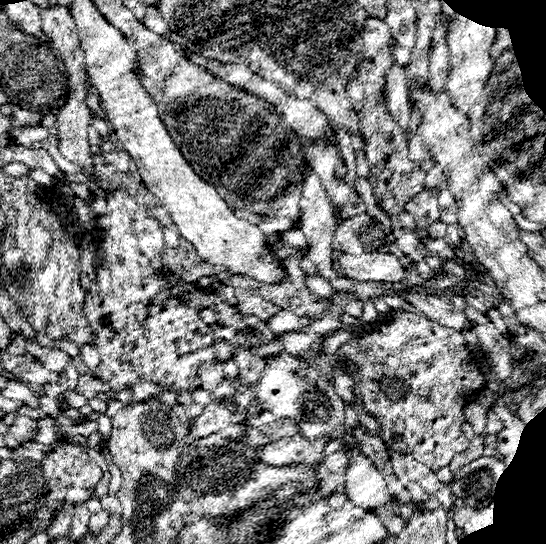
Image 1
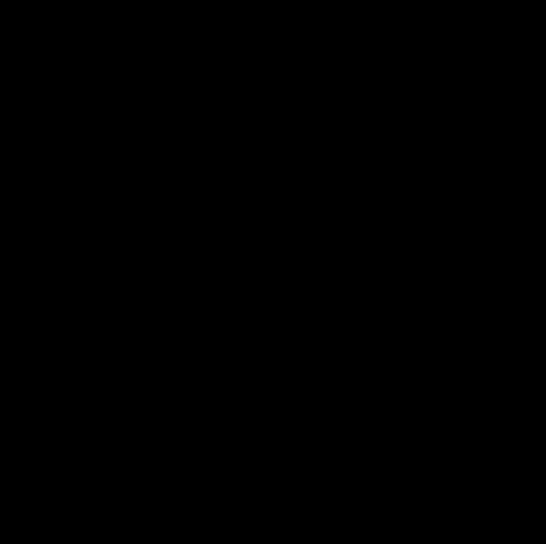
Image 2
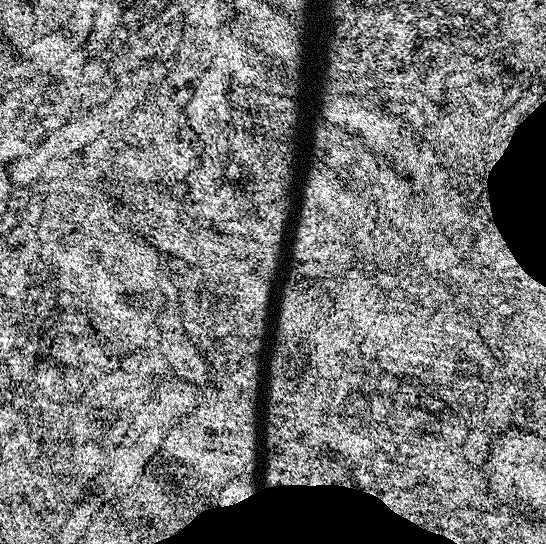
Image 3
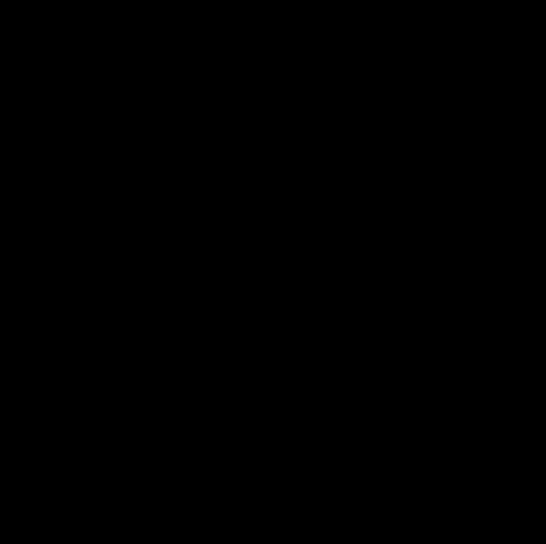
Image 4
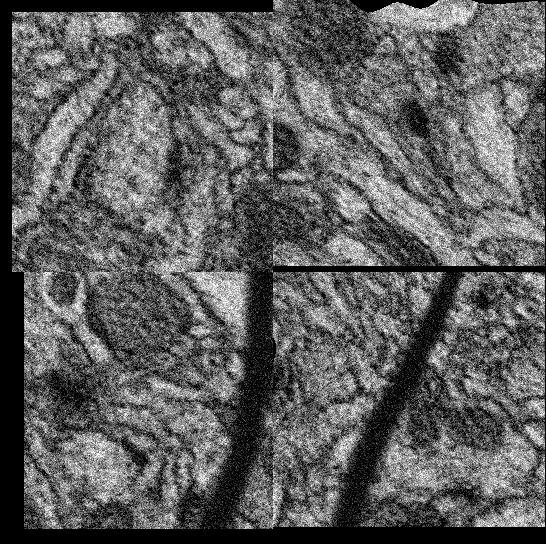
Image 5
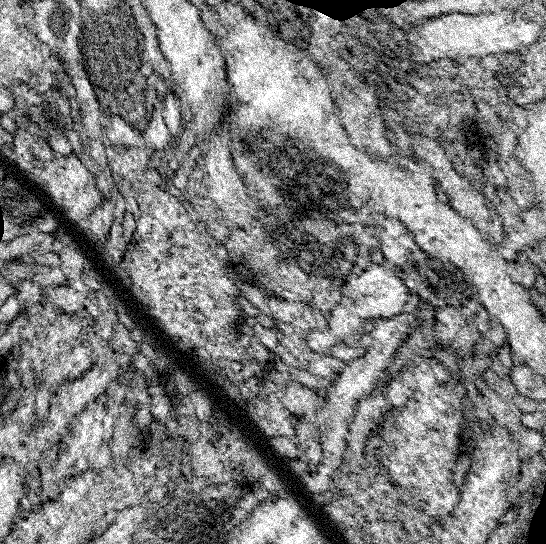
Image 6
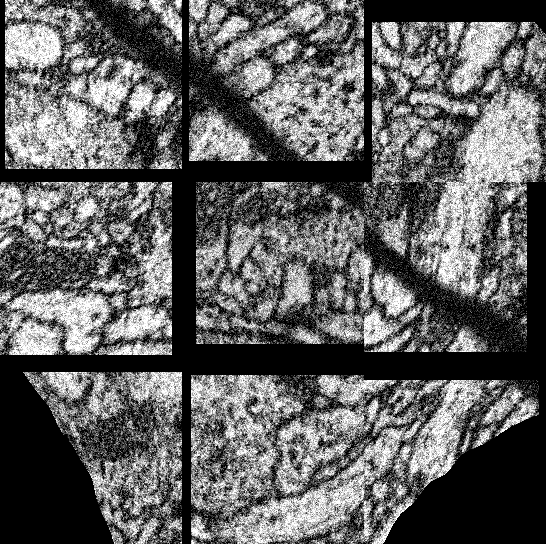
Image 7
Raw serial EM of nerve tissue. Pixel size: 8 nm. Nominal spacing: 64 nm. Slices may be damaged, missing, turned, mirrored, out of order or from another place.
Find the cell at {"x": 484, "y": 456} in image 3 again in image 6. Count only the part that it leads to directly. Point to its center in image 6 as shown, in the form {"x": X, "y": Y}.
{"x": 32, "y": 479}

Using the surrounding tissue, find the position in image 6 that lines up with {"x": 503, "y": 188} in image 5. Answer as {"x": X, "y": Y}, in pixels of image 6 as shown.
{"x": 545, "y": 187}

